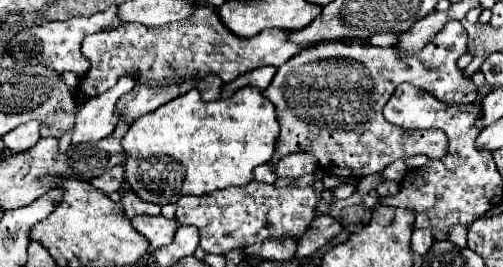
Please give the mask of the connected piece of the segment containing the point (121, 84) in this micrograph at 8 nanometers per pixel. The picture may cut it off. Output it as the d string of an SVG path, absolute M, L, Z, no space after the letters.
M125 74L123 78L119 78L119 82L113 88L89 98L77 112L73 142L75 144L93 142L101 140L103 136L109 136L119 122L119 112L117 112L119 98L131 92L137 82L139 82L137 74Z

